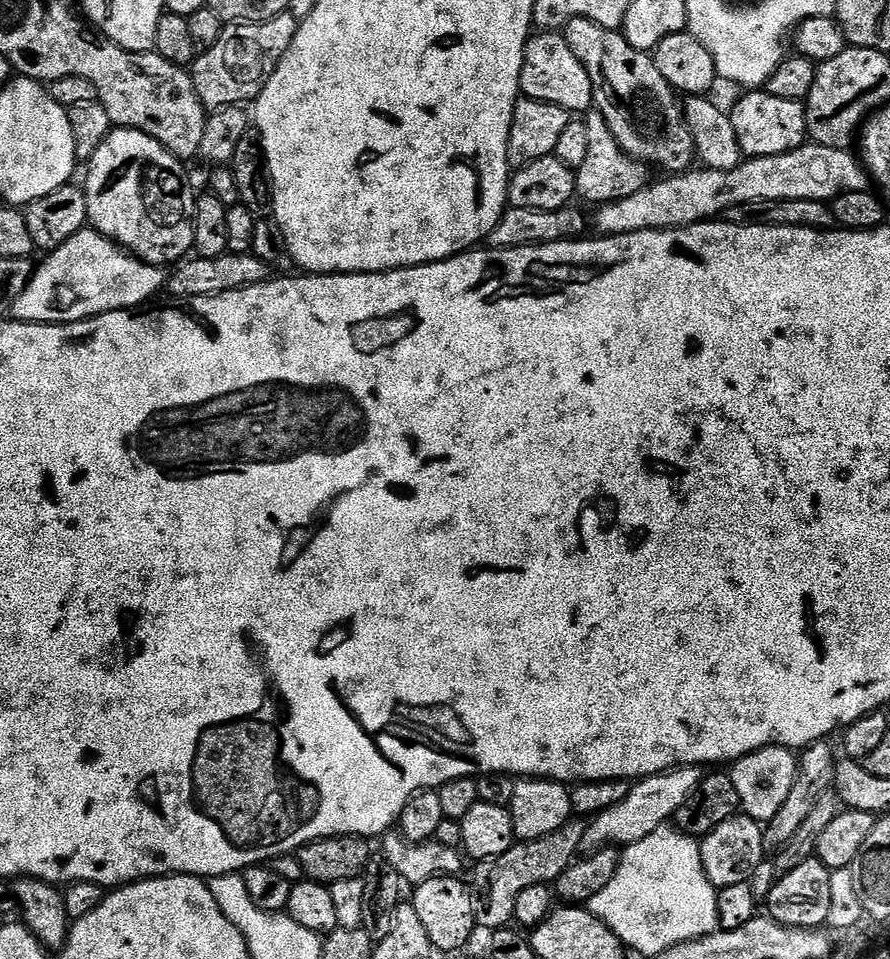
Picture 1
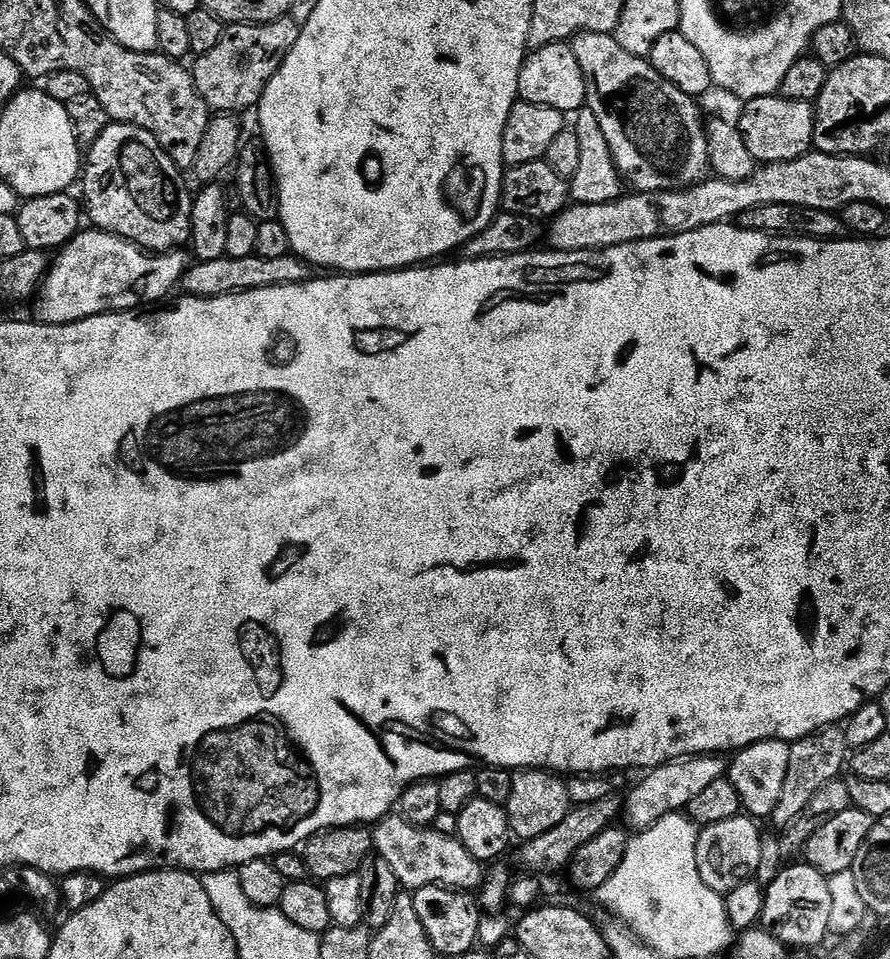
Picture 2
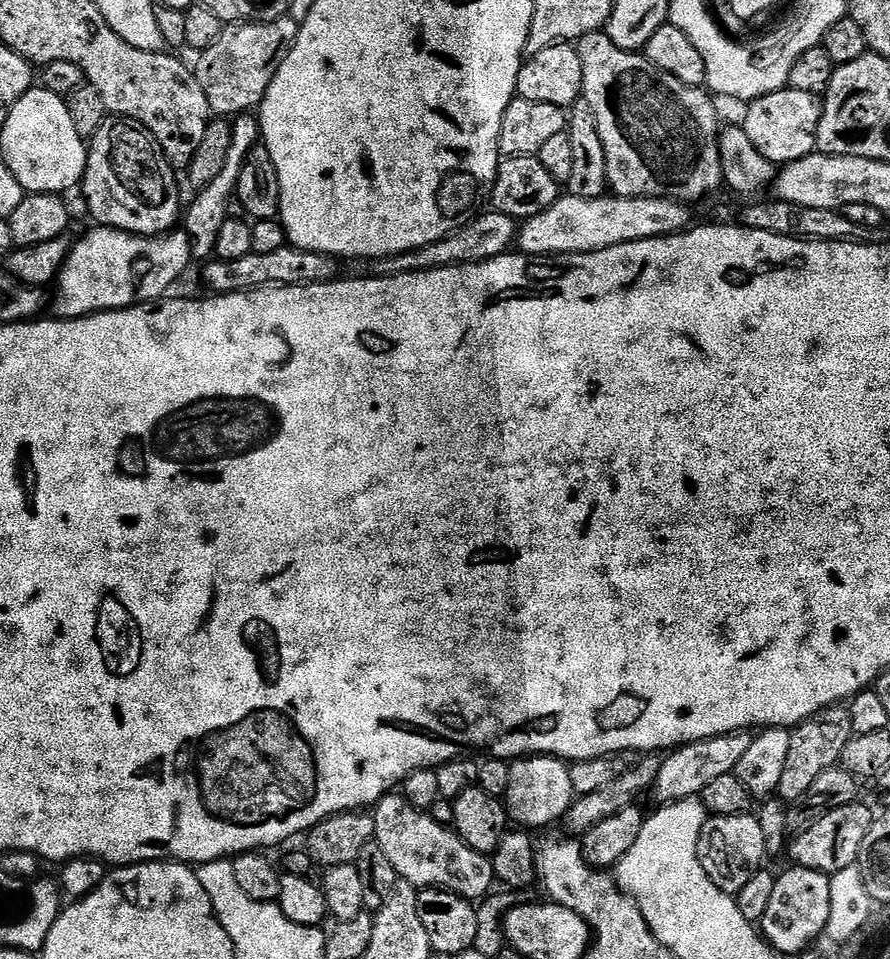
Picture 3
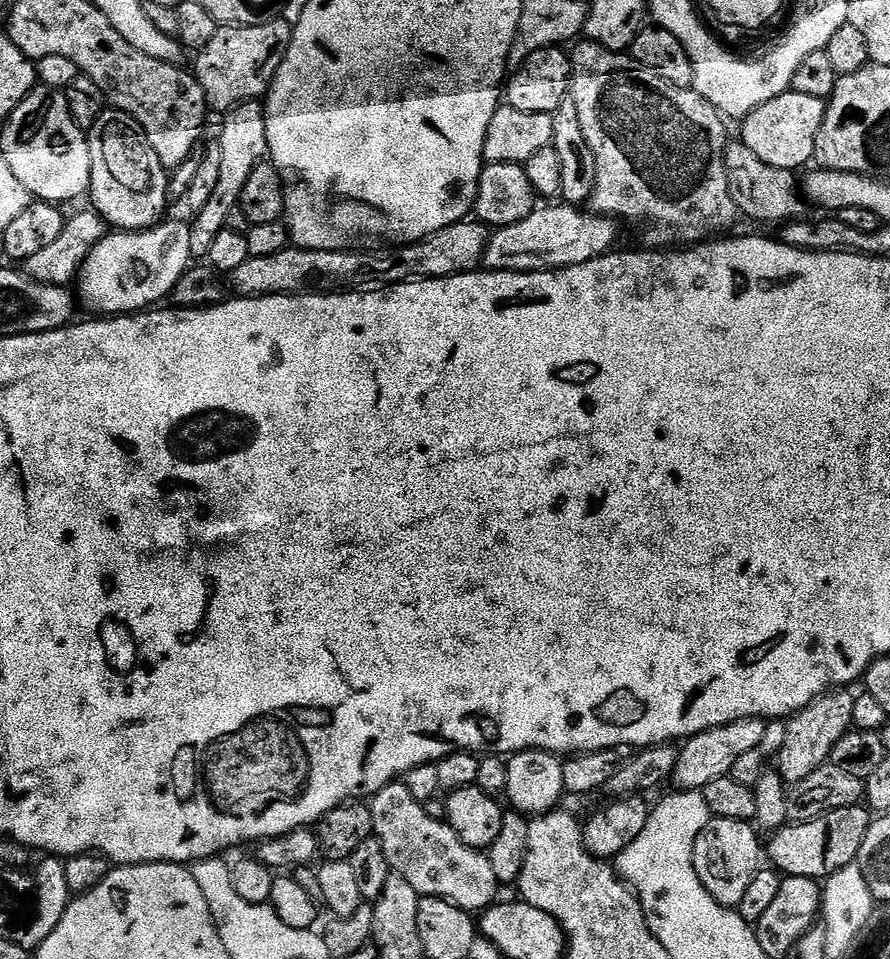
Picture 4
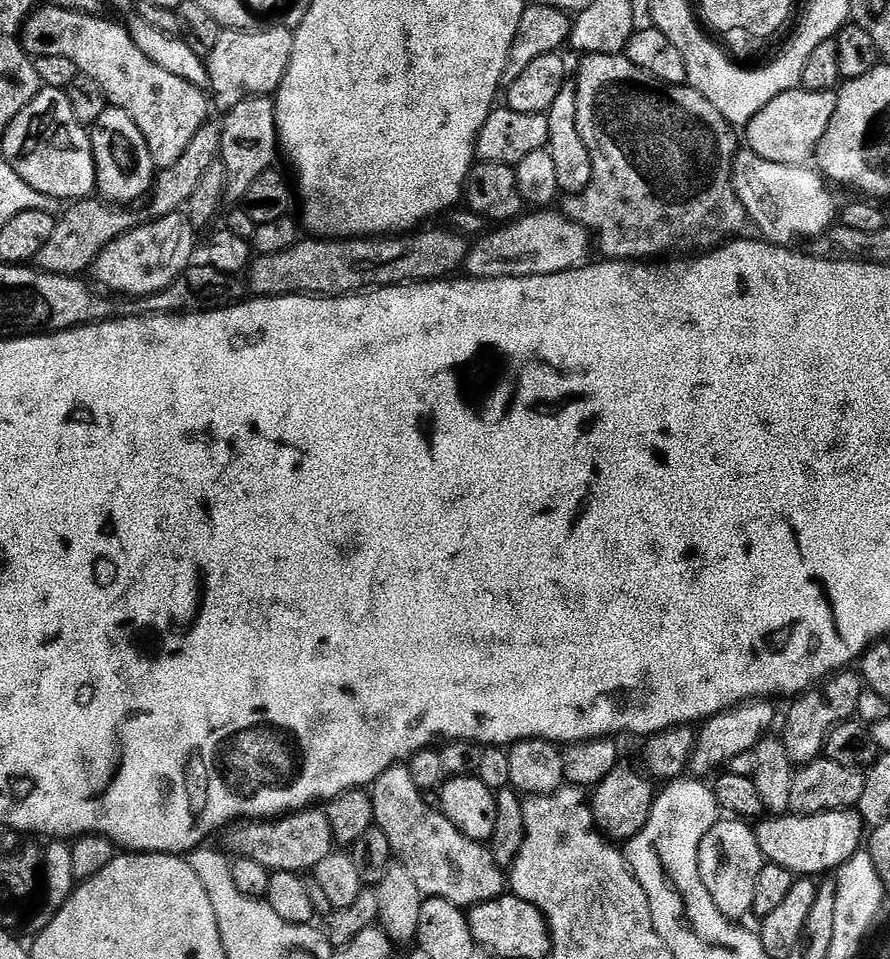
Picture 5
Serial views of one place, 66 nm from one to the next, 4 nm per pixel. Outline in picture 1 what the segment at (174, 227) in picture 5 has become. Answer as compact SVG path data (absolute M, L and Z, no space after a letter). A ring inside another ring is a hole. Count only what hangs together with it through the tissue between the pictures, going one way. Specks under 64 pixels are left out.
M88 226L43 258L45 260L41 264L35 265L26 290L22 290L12 307L11 315L21 324L73 324L79 320L89 320L91 316L100 316L104 312L117 312L119 308L135 310L147 305L148 299L166 284L163 267L144 263L132 253L121 250L113 240L107 240L101 232Z

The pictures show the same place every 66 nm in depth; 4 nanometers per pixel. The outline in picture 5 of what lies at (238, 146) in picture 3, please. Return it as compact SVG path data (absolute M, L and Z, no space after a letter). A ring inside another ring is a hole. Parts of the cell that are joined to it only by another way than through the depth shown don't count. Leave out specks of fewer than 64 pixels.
M255 96L238 102L238 106L227 109L225 120L222 120L220 133L219 163L226 170L224 199L230 205L239 205L244 199L246 190L258 179L258 174L269 171L276 160L280 148L280 135L276 129L276 101L272 96Z

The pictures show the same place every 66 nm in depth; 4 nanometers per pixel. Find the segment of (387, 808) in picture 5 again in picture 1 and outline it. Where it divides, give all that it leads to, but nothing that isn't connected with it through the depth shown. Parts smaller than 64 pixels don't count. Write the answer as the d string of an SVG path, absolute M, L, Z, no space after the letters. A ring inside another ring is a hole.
M439 791L420 792L408 800L403 808L403 814L399 818L398 824L399 827L402 826L403 836L399 836L396 830L392 830L383 837L383 859L388 860L390 866L394 866L394 870L398 870L401 881L405 885L415 886L435 876L460 876L463 873L466 860L457 849L430 842L435 837L438 826L443 820L442 800ZM428 840L429 844L422 844Z

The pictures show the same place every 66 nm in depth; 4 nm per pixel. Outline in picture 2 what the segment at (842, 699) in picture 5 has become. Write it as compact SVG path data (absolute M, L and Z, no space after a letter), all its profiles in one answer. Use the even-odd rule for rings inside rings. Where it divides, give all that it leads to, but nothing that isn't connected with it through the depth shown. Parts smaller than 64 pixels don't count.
M833 726L821 728L818 732L812 732L800 740L791 741L789 769L786 772L786 780L783 783L782 794L779 795L778 804L774 807L770 817L770 823L776 830L782 830L806 810L810 798L826 786L826 782L837 779L840 771L845 771L850 760L850 749L844 737L843 727Z

